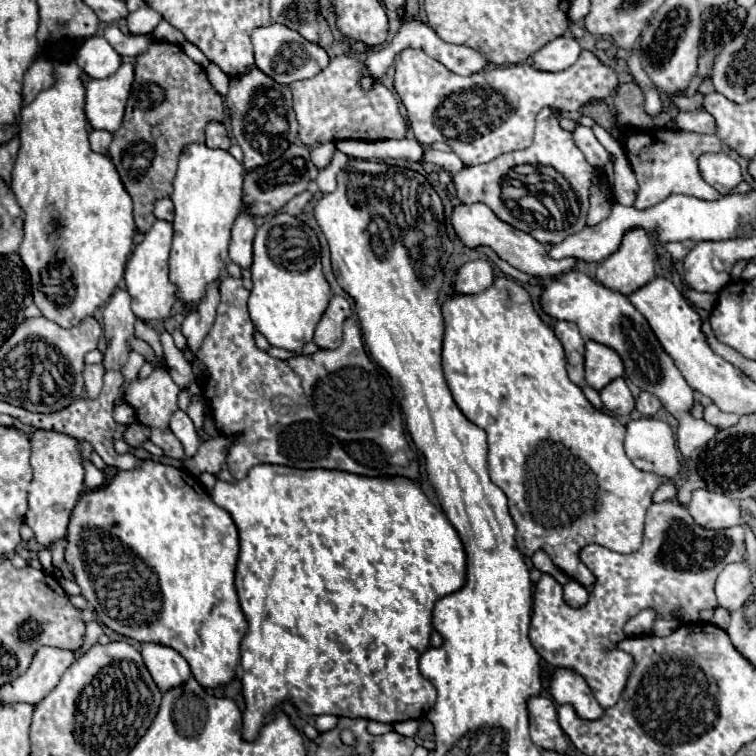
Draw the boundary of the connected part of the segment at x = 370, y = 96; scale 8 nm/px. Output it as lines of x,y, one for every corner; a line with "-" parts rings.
333,57
331,63
317,73
313,79
303,79
291,83
293,109
299,121
299,139
303,145
315,147
327,141
341,139
403,139
407,133
405,119
399,113
399,103
395,95
375,81
371,91
359,87
359,77
365,75
365,67
357,57

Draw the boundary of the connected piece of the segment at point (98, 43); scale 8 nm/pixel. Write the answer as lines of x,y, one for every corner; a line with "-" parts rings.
93,35
85,39
83,47
79,47
75,61
91,79
105,79
117,71
121,55
107,43
105,37

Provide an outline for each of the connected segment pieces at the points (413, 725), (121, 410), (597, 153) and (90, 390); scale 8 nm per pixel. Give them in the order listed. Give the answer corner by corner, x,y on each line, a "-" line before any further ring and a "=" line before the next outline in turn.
405,721
405,723
395,723
393,729
401,735
407,735
407,737
415,737
417,731
419,731
419,721
=
121,403
115,407
113,411
113,419
119,423
119,425
131,425
135,423
135,411
127,405
127,403
=
579,125
579,127
573,131
573,137
575,137
575,145
583,151
583,155
587,157
587,161
589,161
594,168
600,169
604,167
609,160
609,153
605,151
605,147
603,147
595,135
593,135
591,127
=
97,363
97,365
85,365
83,377
85,377
85,391
87,391
89,397
97,397
101,393
103,375
105,375
105,367
101,363

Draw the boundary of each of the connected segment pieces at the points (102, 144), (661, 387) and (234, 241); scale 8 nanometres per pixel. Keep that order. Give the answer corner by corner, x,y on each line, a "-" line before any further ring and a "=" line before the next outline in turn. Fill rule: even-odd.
93,131
89,135
89,143
91,143
91,149
95,153
107,153
109,149
109,143
111,143
111,133
109,131
=
567,271
563,277
553,279
545,287
541,307
555,319
573,321
575,325
579,325
579,331
585,339
607,345
621,357
625,365
625,377
629,377
641,391
649,391
651,395
655,395
661,401
661,405
677,419
677,443
685,461
697,447
703,447
709,439
713,439
717,429
705,423
703,419
693,419
691,415
693,389
687,385
685,377
681,375
673,359
657,341
647,319
631,305
631,301
625,295
607,289
605,285
587,277
585,273
=
241,213
235,221
233,237
229,243
229,257
241,269
249,269
253,263
253,235
255,235
253,217
247,213

